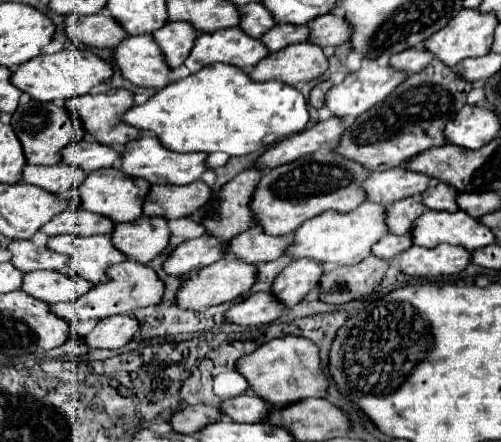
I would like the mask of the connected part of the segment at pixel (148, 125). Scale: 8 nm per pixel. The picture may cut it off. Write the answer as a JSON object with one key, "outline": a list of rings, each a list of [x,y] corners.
{"outline":[[[209,64],[203,70],[177,80],[143,106],[125,112],[123,122],[135,128],[155,132],[161,144],[173,152],[225,152],[245,156],[269,148],[279,138],[305,130],[309,122],[307,100],[303,94],[283,82],[253,82],[249,74],[229,64]]]}

